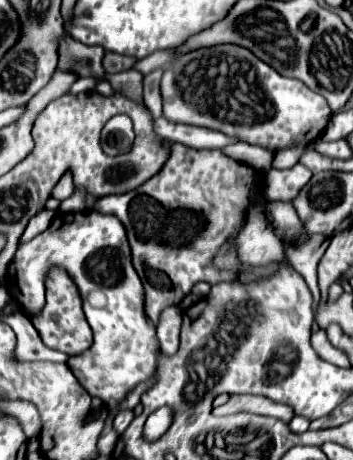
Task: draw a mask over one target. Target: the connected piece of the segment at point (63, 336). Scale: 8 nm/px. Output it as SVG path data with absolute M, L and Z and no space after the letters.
M58 268L54 272L50 272L50 278L46 280L46 304L38 314L30 314L28 318L32 320L34 328L38 330L42 342L48 348L64 352L68 356L76 356L76 354L82 354L86 348L90 348L92 330L82 312L80 298L76 294L68 296L68 288L74 288L74 282L66 276L66 272L62 272Z

